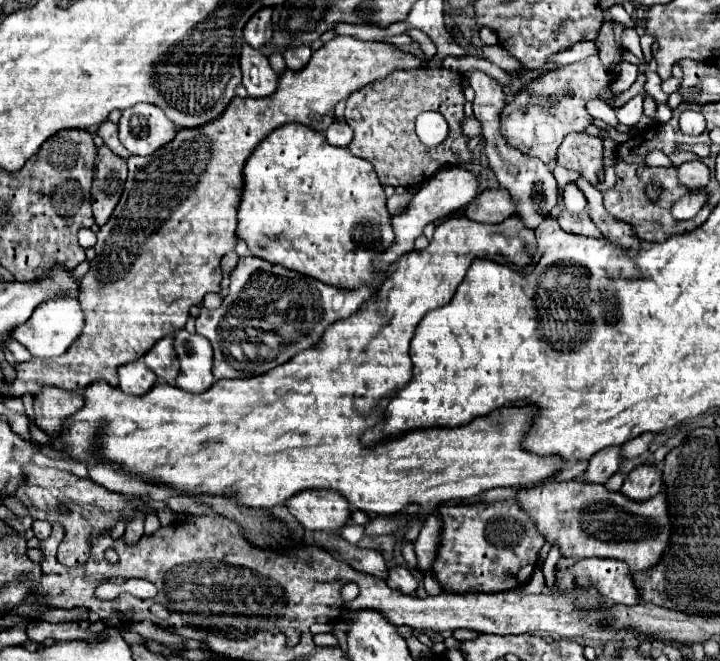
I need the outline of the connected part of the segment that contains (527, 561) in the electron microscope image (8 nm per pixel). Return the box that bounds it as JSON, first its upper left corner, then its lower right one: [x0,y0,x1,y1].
[434,500,544,592]

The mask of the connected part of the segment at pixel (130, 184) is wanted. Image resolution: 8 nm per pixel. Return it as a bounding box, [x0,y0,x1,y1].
[4,36,424,396]

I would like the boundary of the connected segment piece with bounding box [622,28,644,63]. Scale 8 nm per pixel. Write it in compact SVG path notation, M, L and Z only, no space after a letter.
M624 28L624 30L622 30L622 46L624 46L626 50L630 50L632 54L636 54L641 63L644 62L640 38L638 38L636 28Z

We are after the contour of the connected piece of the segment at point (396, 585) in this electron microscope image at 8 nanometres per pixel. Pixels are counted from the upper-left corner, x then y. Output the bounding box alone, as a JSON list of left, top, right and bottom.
[386,566,416,594]

